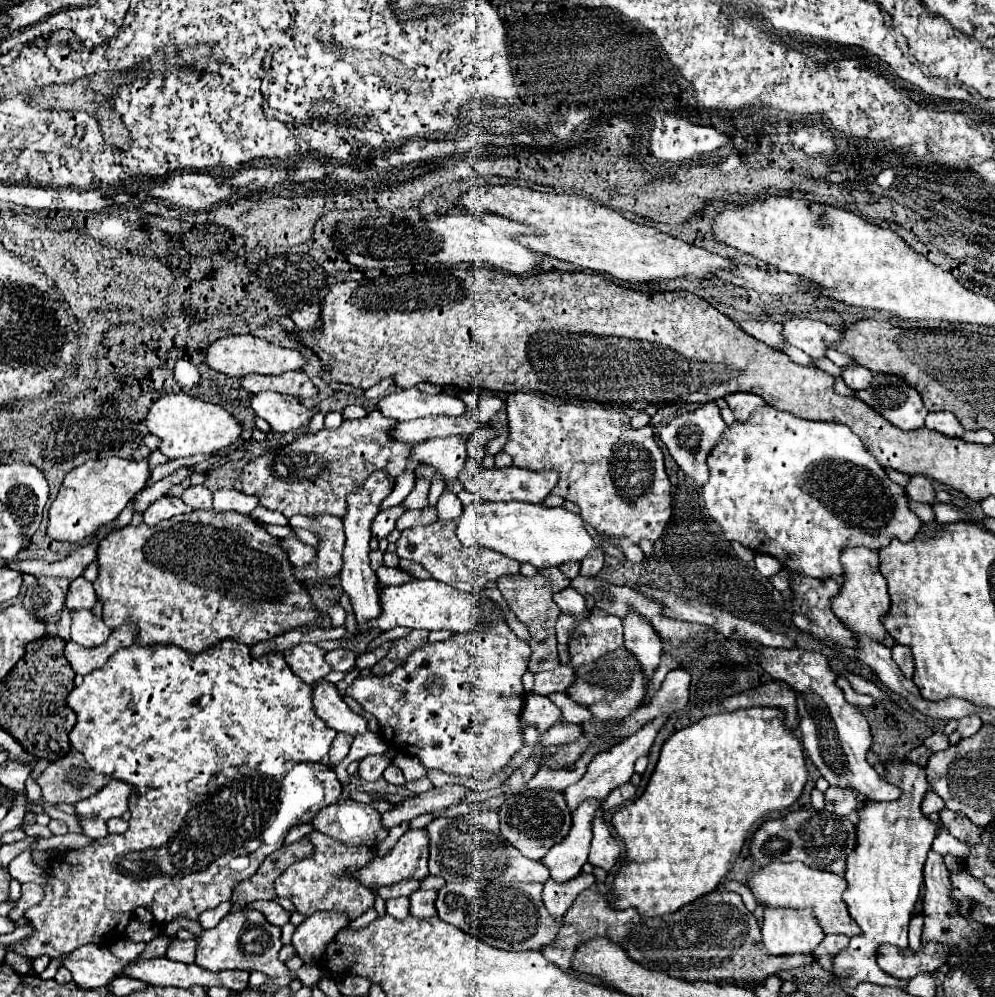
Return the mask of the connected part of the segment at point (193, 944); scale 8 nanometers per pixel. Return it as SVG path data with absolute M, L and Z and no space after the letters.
M173 940L167 948L167 958L175 960L175 962L183 962L183 964L195 963L195 948L197 948L197 940Z

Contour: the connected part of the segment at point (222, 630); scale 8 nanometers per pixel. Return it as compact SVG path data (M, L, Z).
M199 508L163 520L155 528L147 524L129 524L101 540L97 558L99 578L93 586L103 606L103 620L113 630L123 624L133 624L137 628L135 642L139 646L173 644L189 654L205 652L227 638L253 646L321 618L307 586L293 574L295 566L291 564L287 550L279 544L259 542L249 528L249 518L239 512Z

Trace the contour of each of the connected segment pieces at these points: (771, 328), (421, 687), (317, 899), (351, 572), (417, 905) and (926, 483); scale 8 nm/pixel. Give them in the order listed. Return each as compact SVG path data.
M745 320L745 322L739 322L739 326L751 334L753 338L765 342L767 346L771 348L777 348L781 350L783 346L787 346L789 342L785 340L785 336L781 336L781 324L775 324L775 322L755 322L755 320Z
M497 620L493 626L485 628L485 632L461 632L453 634L449 640L425 644L387 676L357 678L347 688L347 696L353 696L365 712L371 712L379 720L383 738L397 752L417 756L425 768L487 780L495 770L507 766L523 748L519 716L525 690L521 686L521 676L527 672L529 656L529 644L519 640L507 622Z
M311 832L311 842L315 846L315 858L305 858L291 864L277 880L275 880L275 894L277 898L289 898L297 912L303 916L311 916L315 912L331 910L341 912L349 920L359 918L363 912L373 908L375 894L369 888L363 888L359 882L347 878L347 872L353 872L365 866L373 858L373 850L367 846L345 846L339 840L333 840L321 832Z
M373 472L357 492L351 492L347 496L347 514L343 516L347 540L345 540L345 550L343 550L341 586L351 596L359 634L363 634L363 636L369 634L369 628L365 624L381 614L381 602L379 602L379 592L377 592L377 574L371 570L371 564L369 564L369 552L371 552L369 540L371 540L371 522L379 514L379 504L385 500L385 496L391 492L391 488L393 488L393 484L389 484L385 472Z
M415 890L409 900L411 900L411 914L421 918L421 920L427 920L427 918L433 918L437 916L435 912L435 898L437 898L437 892L435 890Z
M911 476L911 482L905 486L907 494L915 502L925 502L925 504L935 504L935 486L929 478L925 476Z

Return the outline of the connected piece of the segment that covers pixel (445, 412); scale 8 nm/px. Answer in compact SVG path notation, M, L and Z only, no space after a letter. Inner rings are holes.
M417 388L397 390L377 402L383 416L397 422L425 418L425 416L461 416L465 412L465 402L459 396L425 394Z

